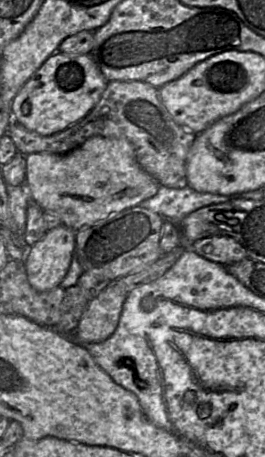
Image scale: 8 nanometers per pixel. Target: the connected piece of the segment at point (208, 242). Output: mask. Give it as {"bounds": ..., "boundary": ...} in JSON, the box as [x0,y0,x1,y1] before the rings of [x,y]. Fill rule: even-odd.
{"bounds":[192,236,248,267],"boundary":[[[213,236],[195,241],[192,249],[200,256],[225,267],[248,257],[245,248],[229,236]]]}

